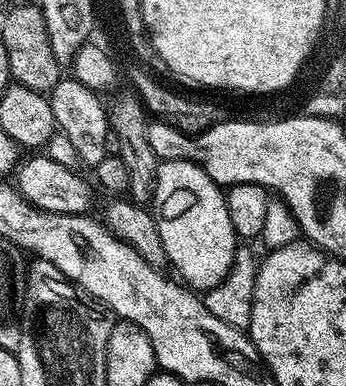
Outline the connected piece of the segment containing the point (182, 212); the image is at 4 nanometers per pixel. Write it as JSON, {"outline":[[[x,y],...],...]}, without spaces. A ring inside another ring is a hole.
{"outline":[[[166,160],[156,165],[154,215],[165,254],[193,289],[218,286],[236,257],[238,237],[230,226],[224,201],[225,189],[216,184],[193,160]]]}

